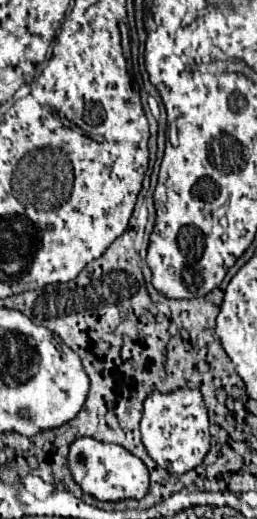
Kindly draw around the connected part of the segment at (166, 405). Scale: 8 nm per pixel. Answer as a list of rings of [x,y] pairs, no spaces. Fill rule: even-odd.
[[[176,389],[172,393],[152,391],[144,401],[142,421],[140,421],[142,443],[148,455],[164,467],[172,475],[182,475],[196,465],[202,463],[210,449],[210,433],[208,433],[208,413],[199,389]],[[180,423],[180,425],[178,425]],[[182,423],[188,423],[188,437],[182,437]],[[202,427],[202,429],[200,429]]]

